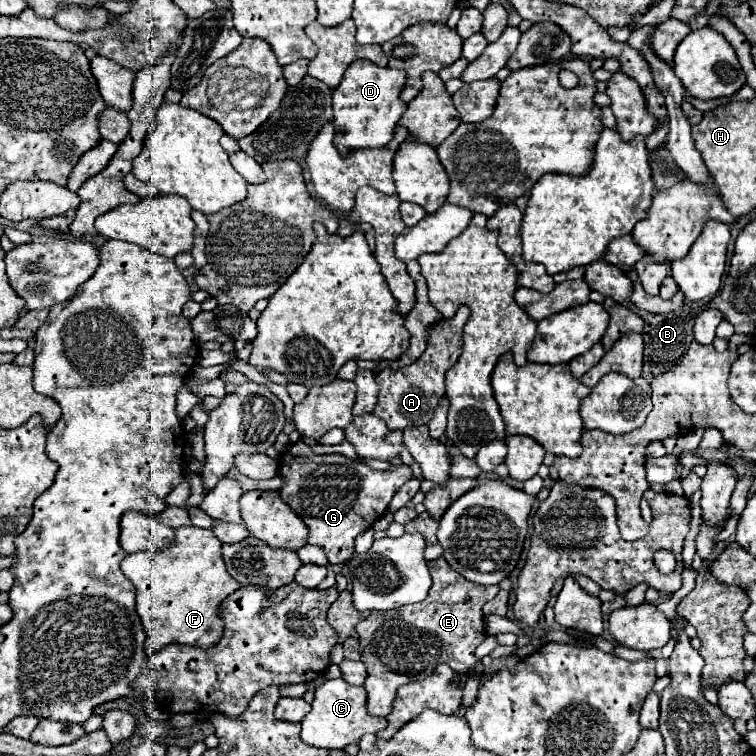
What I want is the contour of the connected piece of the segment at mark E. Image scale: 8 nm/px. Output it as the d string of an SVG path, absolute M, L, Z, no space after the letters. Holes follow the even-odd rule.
M444 558L428 562L428 568L433 583L426 600L398 610L372 612L356 626L362 662L368 668L364 688L368 692L368 712L372 716L388 716L396 690L402 684L428 676L436 662L446 662L458 672L466 672L478 662L474 650L486 638L482 606L492 600L500 588L464 580L464 576L452 570ZM394 622L402 622L404 628L396 626Z

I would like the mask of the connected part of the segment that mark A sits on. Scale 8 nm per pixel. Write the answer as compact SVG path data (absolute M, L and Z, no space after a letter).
M460 306L452 320L442 320L434 324L428 336L428 348L420 356L420 360L416 360L416 364L412 362L410 366L404 366L400 370L384 370L376 374L380 394L374 414L382 418L390 430L404 430L408 426L428 424L434 408L438 406L438 400L444 396L444 374L460 358L462 334L464 334L462 330L468 316L470 316L468 306Z

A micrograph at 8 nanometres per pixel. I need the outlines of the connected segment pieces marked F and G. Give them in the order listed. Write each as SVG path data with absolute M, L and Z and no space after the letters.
M184 526L176 530L174 546L162 552L136 552L128 554L122 560L122 572L136 588L136 610L142 618L144 632L146 632L146 652L152 656L160 652L168 644L188 644L200 648L212 648L218 644L224 632L224 622L218 614L218 608L230 592L240 590L240 584L228 574L224 560L222 560L222 542L212 536L212 530L202 530L194 526Z
M298 442L282 454L280 478L284 480L282 500L310 528L308 544L324 548L328 564L342 564L354 554L354 538L372 528L388 510L392 496L404 482L412 480L412 468L402 464L396 470L380 472L346 456L318 456L304 442Z

